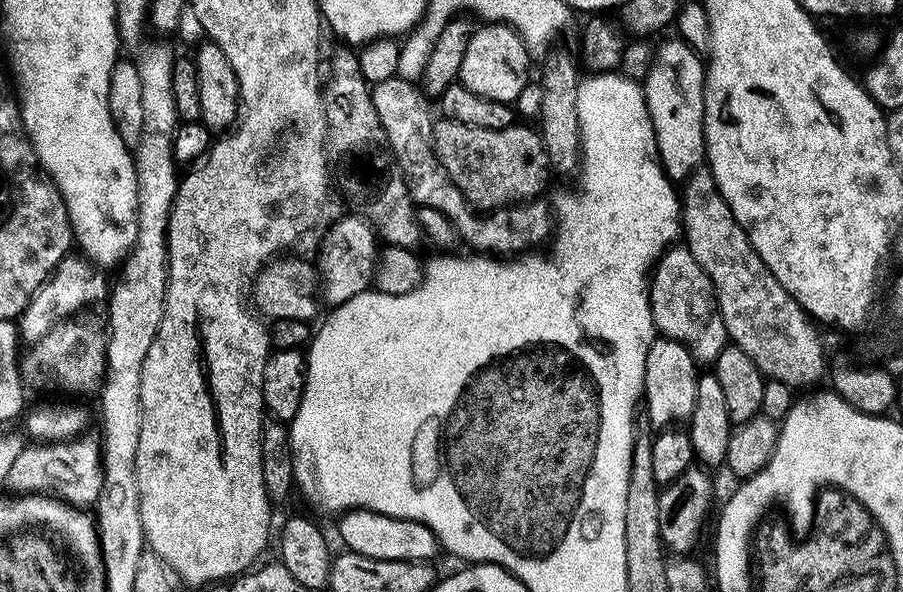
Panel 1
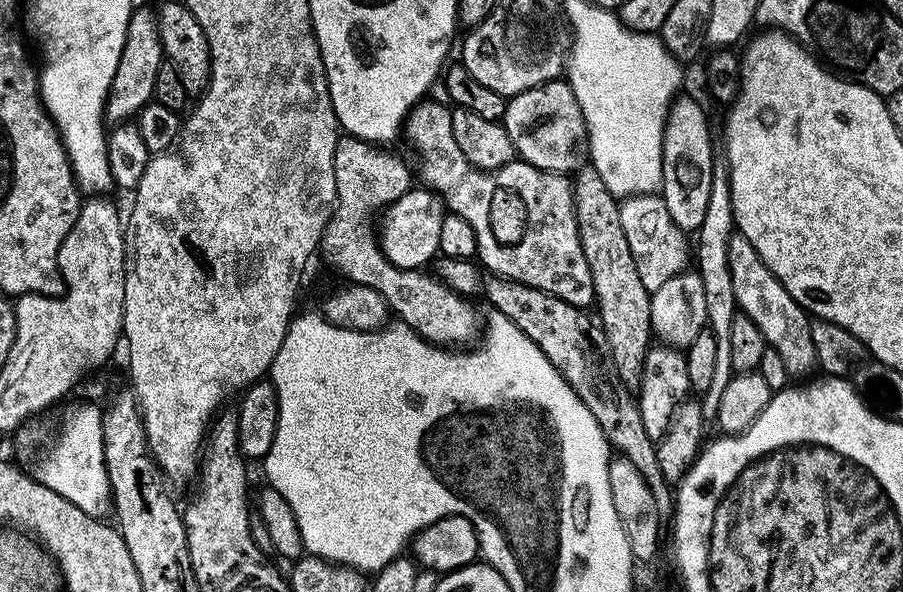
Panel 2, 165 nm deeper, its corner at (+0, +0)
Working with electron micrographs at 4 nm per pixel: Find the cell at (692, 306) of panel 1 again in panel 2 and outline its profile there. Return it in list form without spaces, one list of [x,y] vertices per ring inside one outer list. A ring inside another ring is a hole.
[[[663,195],[625,196],[619,201],[622,234],[626,234],[626,243],[630,246],[630,254],[634,258],[634,266],[638,270],[638,278],[642,278],[642,286],[651,294],[667,282],[674,274],[685,271],[690,264],[690,244],[686,234],[670,218],[670,210],[666,210]]]

